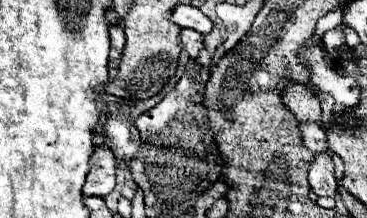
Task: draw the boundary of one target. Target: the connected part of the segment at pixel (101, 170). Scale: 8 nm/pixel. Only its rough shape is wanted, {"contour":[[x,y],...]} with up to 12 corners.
{"contour":[[97,148],[83,184],[85,196],[107,196],[115,188],[115,158]]}

